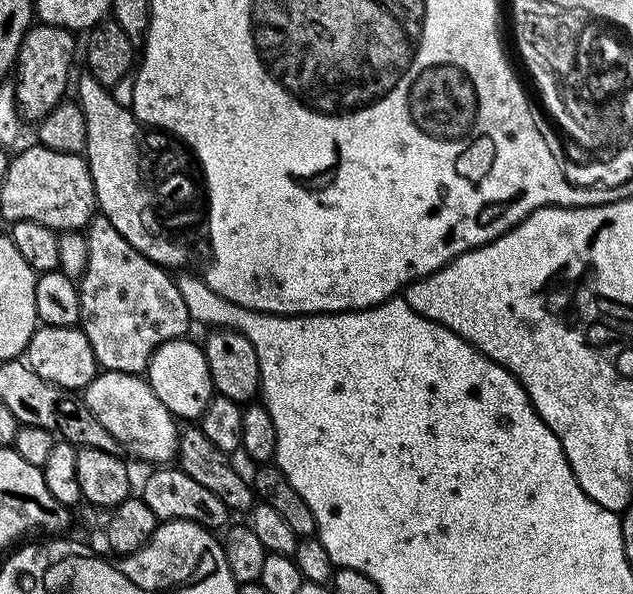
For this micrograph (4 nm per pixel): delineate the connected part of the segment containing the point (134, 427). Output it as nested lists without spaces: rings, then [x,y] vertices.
[[[102,371],[86,387],[84,402],[96,421],[100,421],[100,425],[116,437],[118,444],[136,458],[154,463],[150,465],[166,465],[177,456],[180,427],[176,417],[162,404],[160,397],[156,397],[142,375]]]

